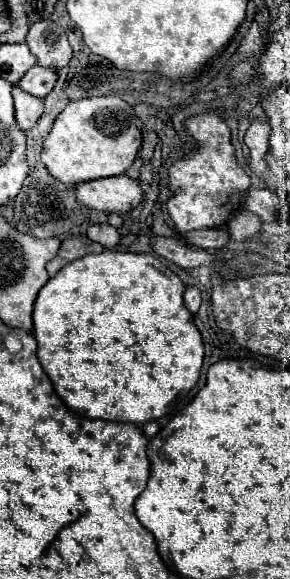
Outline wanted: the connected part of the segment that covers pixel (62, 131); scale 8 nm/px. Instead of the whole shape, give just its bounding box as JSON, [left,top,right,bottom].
[42,96,142,184]

